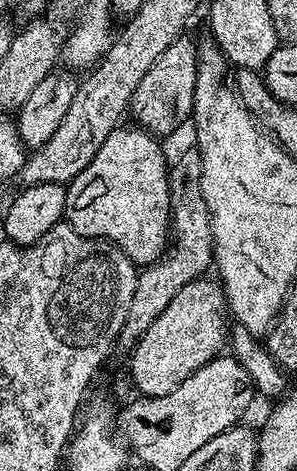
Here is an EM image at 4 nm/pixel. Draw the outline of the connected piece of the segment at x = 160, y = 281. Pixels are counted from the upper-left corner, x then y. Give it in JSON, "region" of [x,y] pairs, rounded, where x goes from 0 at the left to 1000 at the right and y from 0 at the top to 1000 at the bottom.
{"region":[[[640,318],[640,323],[620,325],[589,348],[582,342],[569,350],[569,359],[566,403],[572,406],[579,507],[529,558],[481,567],[465,580],[458,624],[444,624],[444,643],[431,650],[431,675],[418,675],[418,692],[394,718],[394,728],[401,732],[414,730],[424,743],[448,741],[468,718],[498,701],[498,692],[512,692],[512,684],[525,684],[525,675],[539,675],[539,667],[552,667],[556,654],[566,652],[566,641],[579,641],[579,633],[593,633],[593,624],[606,624],[606,616],[620,616],[620,607],[633,607],[633,599],[690,588],[704,580],[694,575],[710,575],[721,556],[721,507],[707,501],[707,459],[673,431],[673,384],[680,380],[680,338],[673,327],[663,318]]]}

